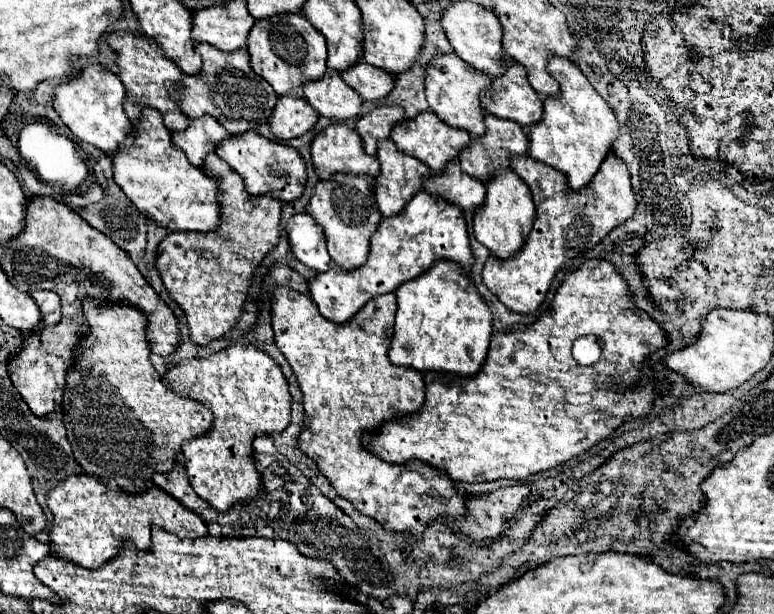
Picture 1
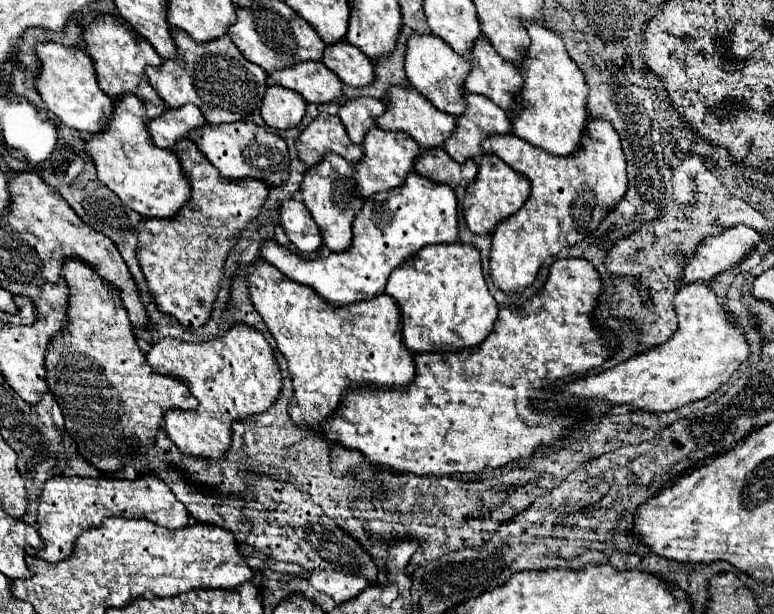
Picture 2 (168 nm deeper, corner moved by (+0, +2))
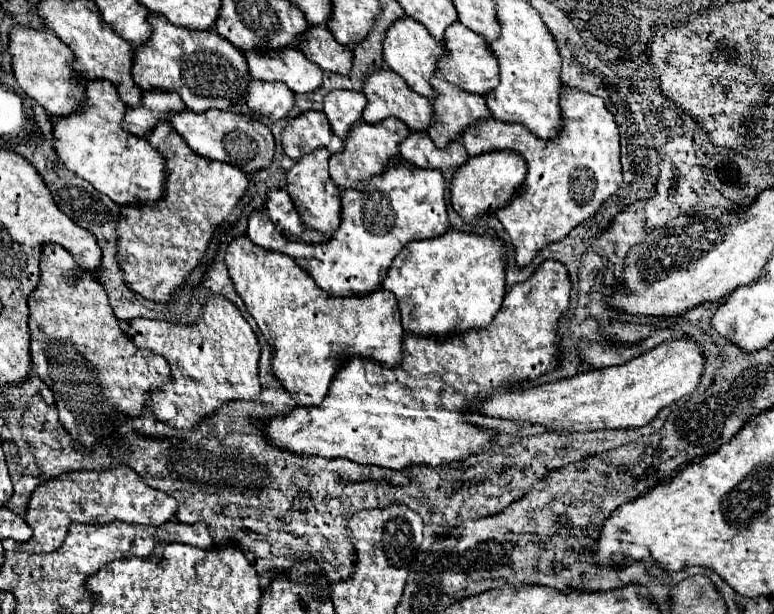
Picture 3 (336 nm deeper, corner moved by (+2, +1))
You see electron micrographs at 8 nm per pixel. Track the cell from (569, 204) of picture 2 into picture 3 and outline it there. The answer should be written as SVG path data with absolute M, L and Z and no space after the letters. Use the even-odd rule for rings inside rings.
M565 87L561 91L561 107L563 107L563 129L551 141L537 139L535 135L525 131L523 125L503 123L503 121L497 121L495 117L475 123L461 135L461 141L465 149L469 149L469 153L489 153L489 151L505 149L505 151L519 153L527 161L527 177L521 191L505 209L497 211L497 219L501 221L503 229L511 237L511 245L515 249L515 263L519 267L527 267L541 249L545 249L549 243L561 241L563 237L567 237L571 229L575 229L579 223L595 215L595 211L623 183L621 161L619 161L619 129L617 129L617 123L613 121L613 115L607 111L603 99Z

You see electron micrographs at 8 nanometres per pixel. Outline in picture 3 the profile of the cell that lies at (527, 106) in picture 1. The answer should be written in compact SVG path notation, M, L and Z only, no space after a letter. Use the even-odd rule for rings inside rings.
M453 23L445 33L443 45L449 55L445 59L441 59L441 63L437 63L437 69L449 83L457 85L459 89L463 89L467 93L477 93L477 95L487 95L489 91L493 91L493 87L497 87L499 63L497 63L497 57L493 55L493 51L489 51L489 43L481 35L477 35L475 31L469 31L461 23Z

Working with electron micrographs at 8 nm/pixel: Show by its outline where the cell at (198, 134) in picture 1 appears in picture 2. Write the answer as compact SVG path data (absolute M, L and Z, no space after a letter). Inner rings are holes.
M181 106L181 108L167 108L159 118L147 122L147 130L153 142L161 148L175 146L177 138L189 136L191 130L203 126L205 118L197 106Z

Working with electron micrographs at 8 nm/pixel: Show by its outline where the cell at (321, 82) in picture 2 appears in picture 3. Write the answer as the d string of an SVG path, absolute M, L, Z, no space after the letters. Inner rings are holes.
M287 49L273 55L245 53L249 73L259 81L285 83L293 93L311 93L323 85L323 71L299 49Z

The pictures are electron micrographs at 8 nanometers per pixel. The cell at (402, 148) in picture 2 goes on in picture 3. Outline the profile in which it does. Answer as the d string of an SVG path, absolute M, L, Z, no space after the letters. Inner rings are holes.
M389 117L381 123L375 123L375 125L365 123L365 121L357 121L349 133L349 139L345 141L343 151L329 159L331 179L341 189L357 189L357 185L361 181L383 175L385 169L399 157L399 145L403 139L407 139L409 133L411 131L405 127L405 123L399 119L393 119L393 117Z

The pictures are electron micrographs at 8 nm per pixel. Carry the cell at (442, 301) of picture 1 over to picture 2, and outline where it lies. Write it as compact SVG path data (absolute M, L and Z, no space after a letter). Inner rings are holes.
M463 242L421 248L419 254L407 258L391 272L385 292L399 304L403 342L413 354L439 350L455 352L477 346L493 330L499 312L483 278L479 250Z

